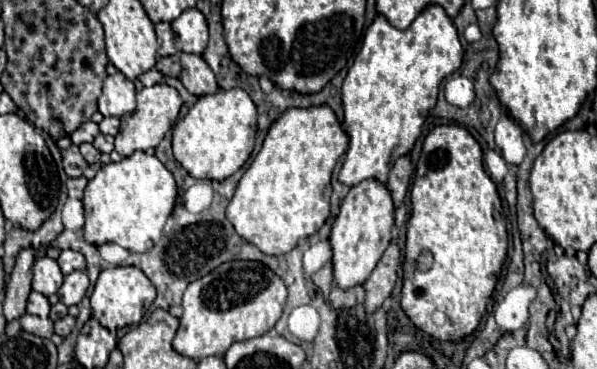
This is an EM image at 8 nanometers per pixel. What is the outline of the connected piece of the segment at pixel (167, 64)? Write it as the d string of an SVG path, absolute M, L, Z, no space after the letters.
M171 55L171 57L161 57L155 65L163 75L169 77L179 77L181 73L181 65L179 65L179 55Z

